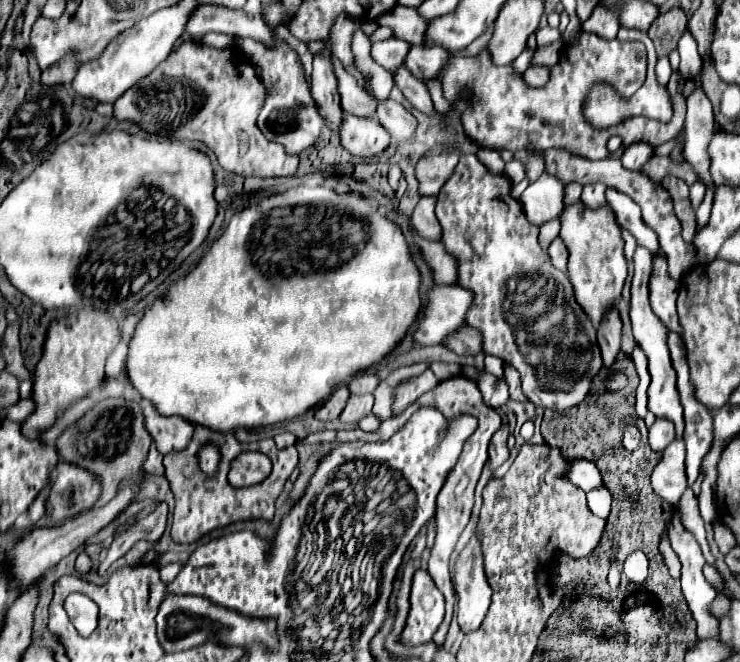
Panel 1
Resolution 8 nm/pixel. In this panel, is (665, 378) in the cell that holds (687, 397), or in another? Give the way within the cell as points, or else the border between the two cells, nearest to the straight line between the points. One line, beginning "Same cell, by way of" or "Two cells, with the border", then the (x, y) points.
Two cells, with the border (670, 331), (668, 335), (667, 344), (669, 347), (672, 365), (676, 372), (676, 387), (679, 391), (680, 403), (683, 405), (684, 410), (683, 439)

